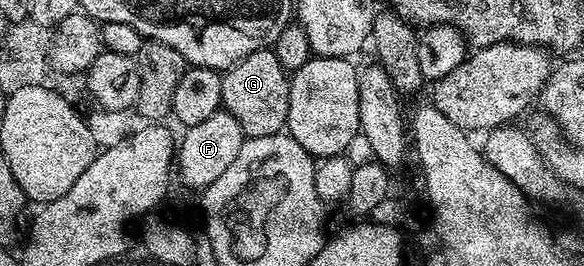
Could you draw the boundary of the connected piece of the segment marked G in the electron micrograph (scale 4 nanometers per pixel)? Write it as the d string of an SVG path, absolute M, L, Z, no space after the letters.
M271 49L251 53L222 74L222 108L239 121L243 133L250 139L282 134L289 121L290 78L290 72L283 69L279 57Z

